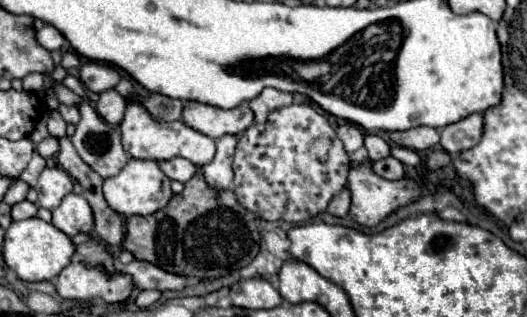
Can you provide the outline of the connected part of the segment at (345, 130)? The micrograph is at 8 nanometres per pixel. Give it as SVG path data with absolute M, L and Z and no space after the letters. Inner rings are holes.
M340 123L336 127L336 135L344 143L346 153L354 153L354 151L358 151L364 145L364 133L352 123Z

